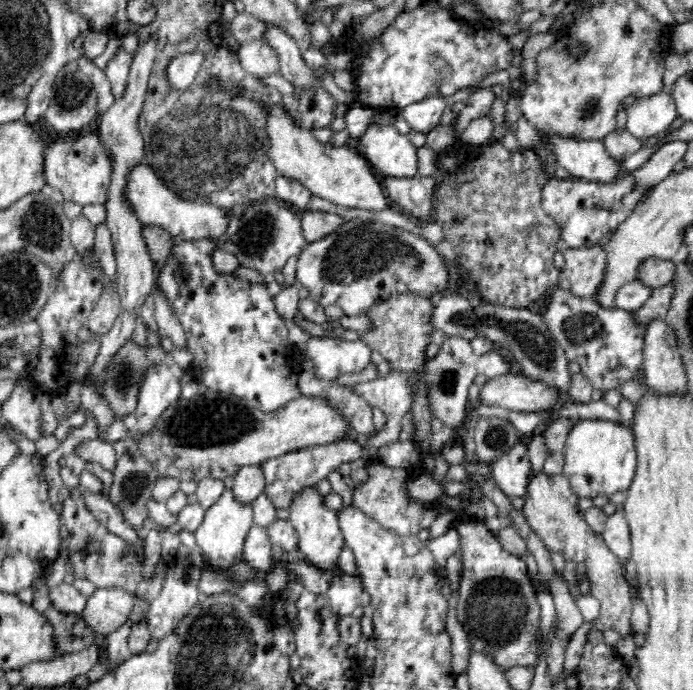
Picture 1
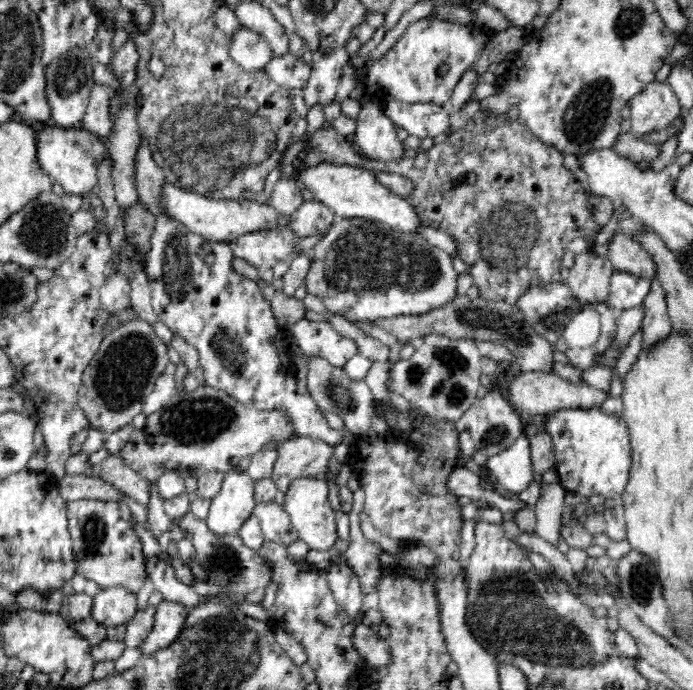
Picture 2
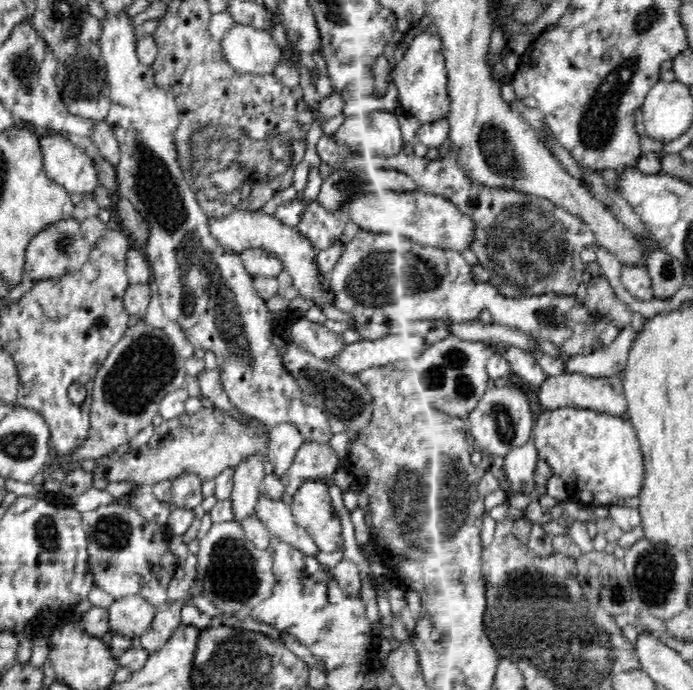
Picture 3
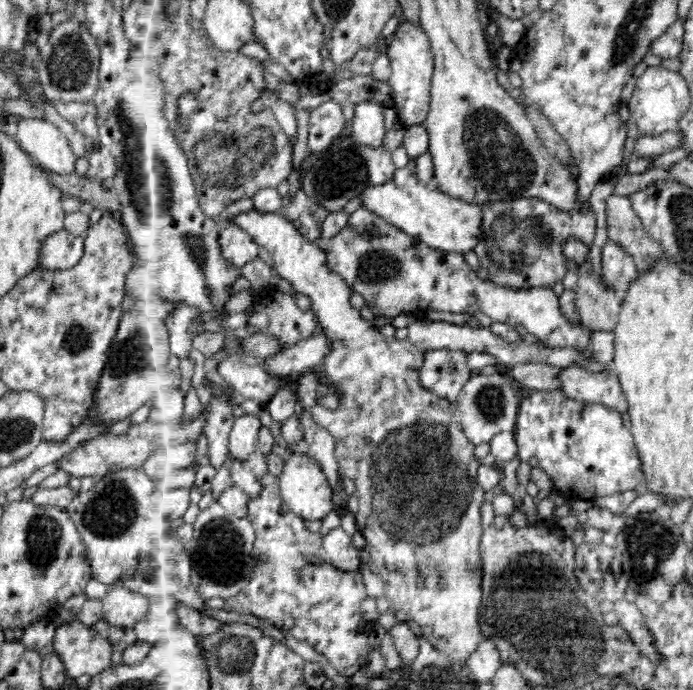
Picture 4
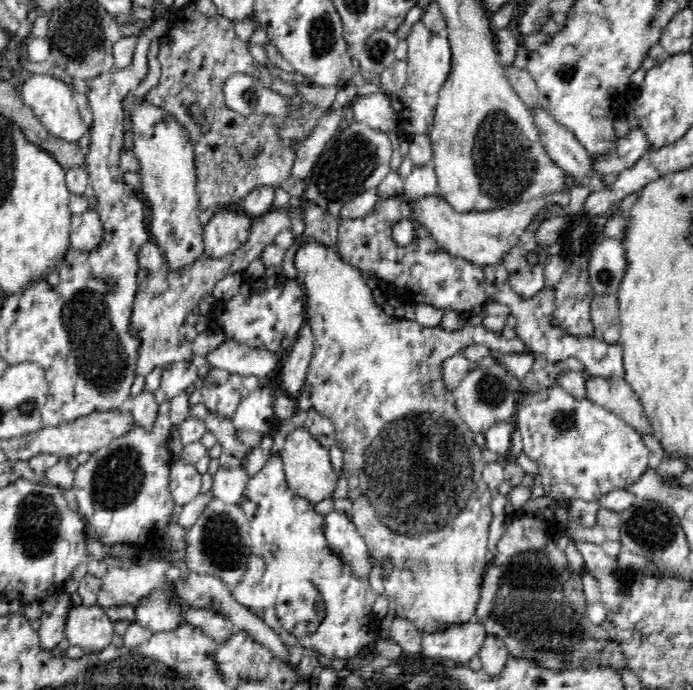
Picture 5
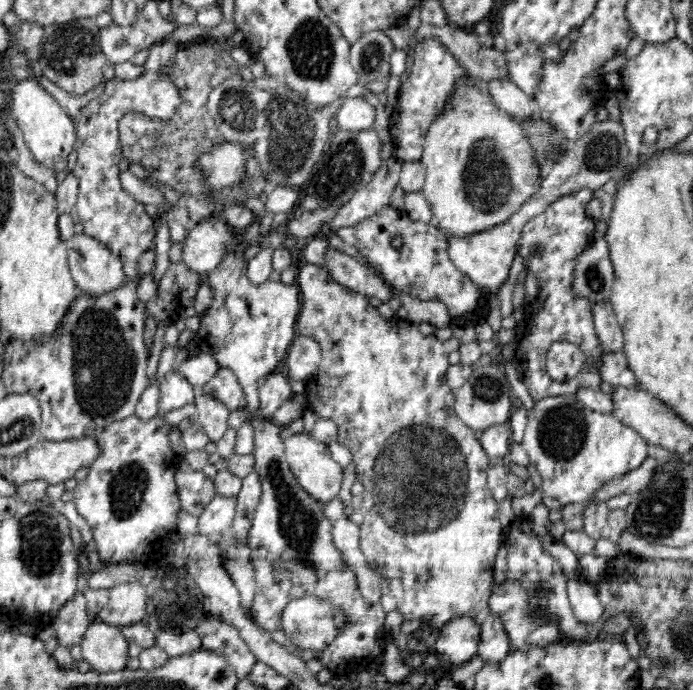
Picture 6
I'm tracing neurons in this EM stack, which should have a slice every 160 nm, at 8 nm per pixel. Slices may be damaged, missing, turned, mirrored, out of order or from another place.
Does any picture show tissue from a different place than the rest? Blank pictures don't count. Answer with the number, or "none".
none

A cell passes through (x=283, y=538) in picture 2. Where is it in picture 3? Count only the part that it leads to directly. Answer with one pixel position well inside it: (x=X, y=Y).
(x=275, y=515)

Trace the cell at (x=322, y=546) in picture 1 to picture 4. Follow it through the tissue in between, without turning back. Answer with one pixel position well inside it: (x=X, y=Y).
(x=303, y=485)

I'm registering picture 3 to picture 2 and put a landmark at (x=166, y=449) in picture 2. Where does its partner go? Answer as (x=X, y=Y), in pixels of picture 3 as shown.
(x=177, y=461)

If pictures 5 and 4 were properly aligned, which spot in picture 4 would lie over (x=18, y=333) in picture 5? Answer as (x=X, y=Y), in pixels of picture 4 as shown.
(x=15, y=358)

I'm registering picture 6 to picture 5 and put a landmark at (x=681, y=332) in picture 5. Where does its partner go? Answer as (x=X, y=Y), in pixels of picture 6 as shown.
(x=678, y=333)

